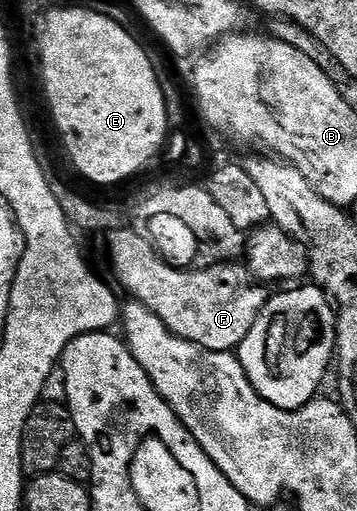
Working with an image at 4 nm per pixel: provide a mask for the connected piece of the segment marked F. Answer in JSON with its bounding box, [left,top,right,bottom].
[106,229,269,352]

